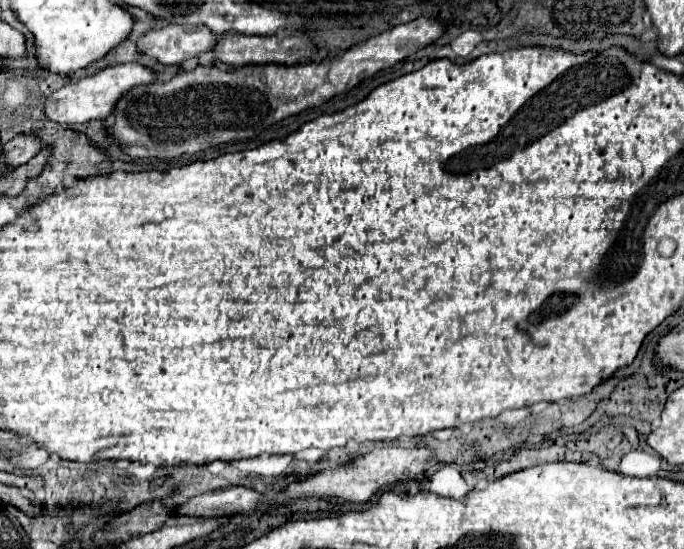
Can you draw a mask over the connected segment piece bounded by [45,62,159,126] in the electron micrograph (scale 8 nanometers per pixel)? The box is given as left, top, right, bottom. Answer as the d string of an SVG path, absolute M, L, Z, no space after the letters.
M129 62L129 64L115 64L115 66L107 66L103 70L99 70L93 76L85 76L77 82L71 82L69 86L63 86L61 90L53 92L51 96L47 96L45 100L45 114L47 118L71 126L71 124L83 124L89 120L105 120L107 116L113 114L113 108L117 108L117 100L121 100L121 96L125 92L129 92L135 86L141 84L155 84L157 72L149 66L143 66L139 62Z

